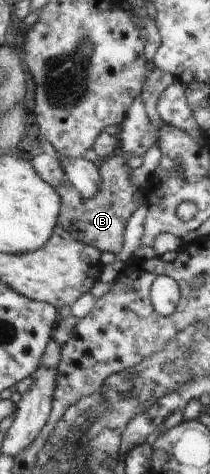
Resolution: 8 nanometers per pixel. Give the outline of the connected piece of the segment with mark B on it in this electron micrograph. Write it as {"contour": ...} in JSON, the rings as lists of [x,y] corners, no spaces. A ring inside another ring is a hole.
{"contour":[[[102,133],[95,142],[93,150],[99,156],[100,176],[102,176],[102,186],[100,192],[86,200],[80,190],[72,182],[56,186],[56,192],[62,198],[62,210],[58,224],[66,228],[70,234],[74,234],[80,242],[98,248],[100,252],[112,252],[114,255],[122,252],[124,246],[124,230],[130,220],[130,216],[142,205],[138,202],[138,190],[141,189],[131,179],[128,170],[132,169],[127,165],[127,158],[120,149],[120,140],[116,135]]]}

